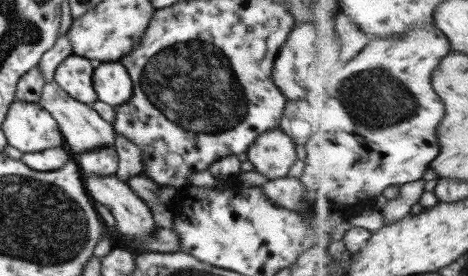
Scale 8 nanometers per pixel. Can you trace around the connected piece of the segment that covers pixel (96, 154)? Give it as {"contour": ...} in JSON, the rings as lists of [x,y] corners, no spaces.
{"contour":[[[115,145],[112,148],[94,149],[94,152],[79,154],[76,159],[82,177],[112,176],[118,170],[118,154]]]}

